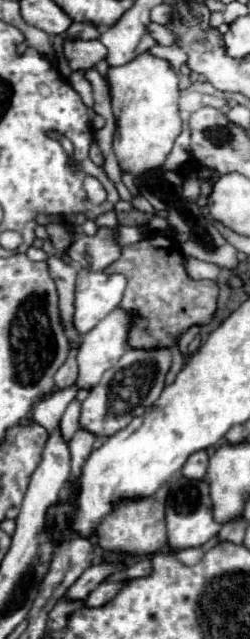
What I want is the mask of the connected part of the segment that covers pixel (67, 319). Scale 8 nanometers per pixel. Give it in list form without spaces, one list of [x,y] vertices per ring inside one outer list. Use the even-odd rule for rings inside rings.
[[[51,255],[47,259],[49,271],[57,283],[59,291],[59,309],[61,309],[61,319],[65,325],[65,333],[69,339],[69,345],[79,347],[81,345],[81,333],[77,333],[73,325],[73,309],[75,309],[75,279],[77,279],[77,267],[67,263],[65,259]]]

